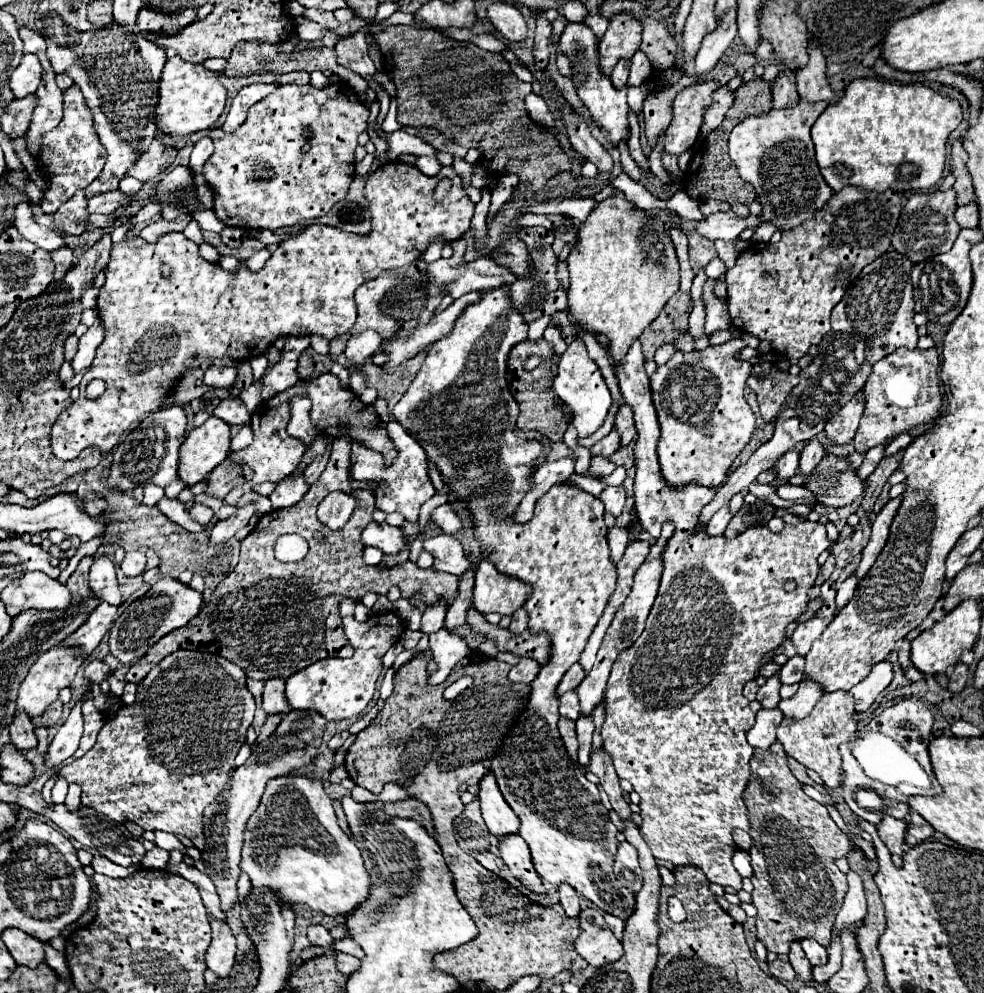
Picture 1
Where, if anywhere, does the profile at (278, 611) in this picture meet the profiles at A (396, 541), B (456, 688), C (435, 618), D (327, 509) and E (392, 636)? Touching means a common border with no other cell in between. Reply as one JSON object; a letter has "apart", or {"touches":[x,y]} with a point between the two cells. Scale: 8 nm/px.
{"A":{"touches":[360,535]},"B":"apart","C":{"touches":[438,602]},"D":{"touches":[348,518]},"E":{"touches":[331,656]}}

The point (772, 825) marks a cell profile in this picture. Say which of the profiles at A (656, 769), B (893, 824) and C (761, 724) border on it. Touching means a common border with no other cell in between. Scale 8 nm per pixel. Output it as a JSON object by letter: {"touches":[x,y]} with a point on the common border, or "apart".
{"A":{"touches":[745,789]},"B":"apart","C":{"touches":[766,748]}}

